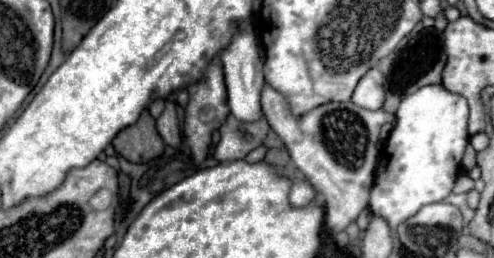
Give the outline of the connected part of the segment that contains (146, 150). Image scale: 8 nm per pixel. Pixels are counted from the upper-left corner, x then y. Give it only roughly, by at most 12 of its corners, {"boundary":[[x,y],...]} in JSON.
{"boundary":[[144,110],[114,138],[130,162],[148,162],[164,152],[156,122]]}

